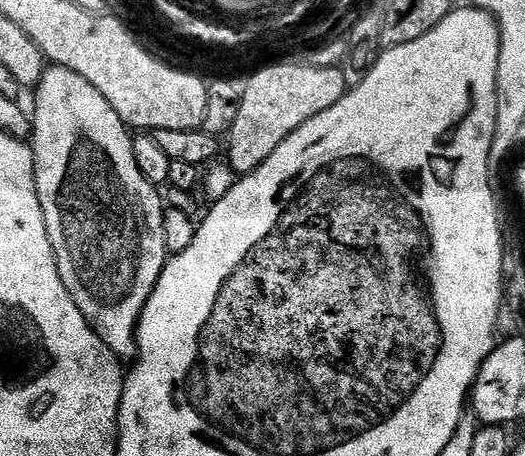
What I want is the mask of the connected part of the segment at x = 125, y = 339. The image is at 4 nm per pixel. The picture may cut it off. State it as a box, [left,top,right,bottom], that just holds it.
[33,65,169,359]

